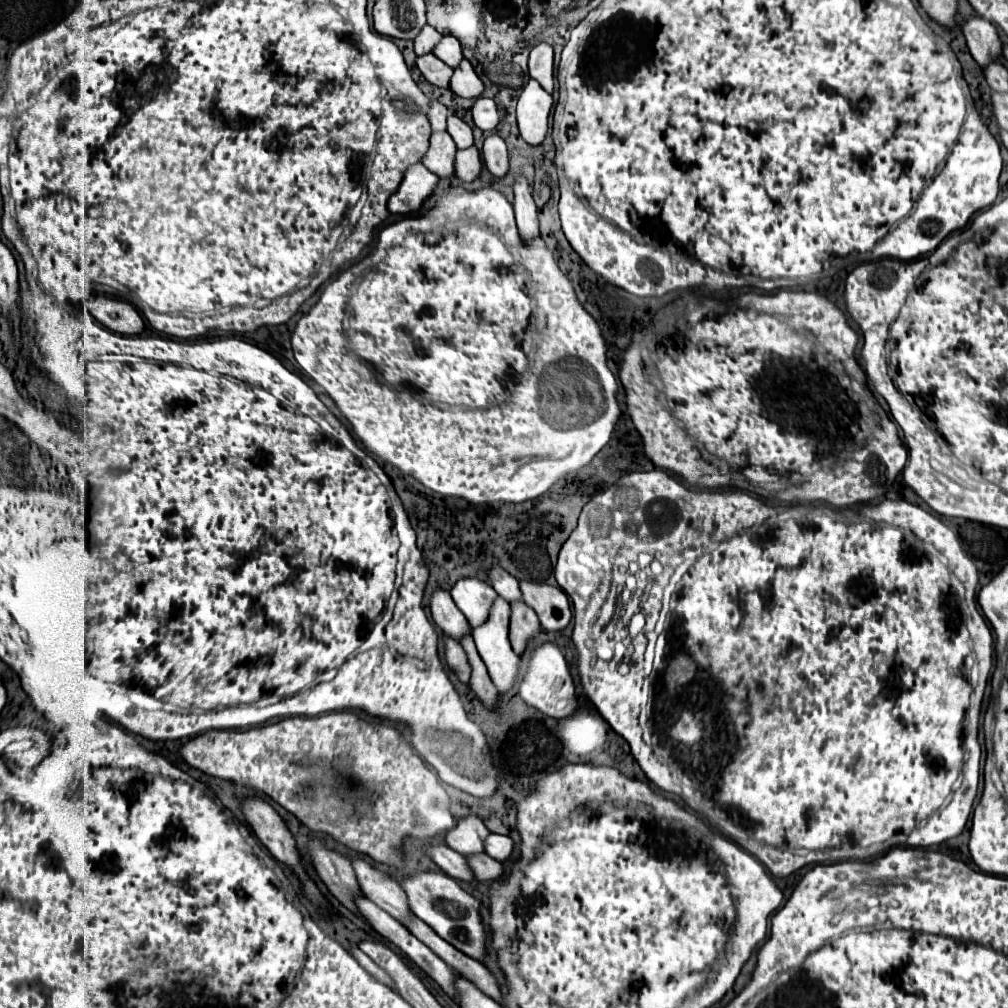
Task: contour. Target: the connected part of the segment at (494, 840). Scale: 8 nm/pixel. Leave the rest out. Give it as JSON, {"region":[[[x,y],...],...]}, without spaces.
{"region":[[[491,834],[485,840],[485,852],[499,860],[499,862],[509,862],[513,858],[515,852],[515,842],[509,836],[501,836],[501,834]]]}

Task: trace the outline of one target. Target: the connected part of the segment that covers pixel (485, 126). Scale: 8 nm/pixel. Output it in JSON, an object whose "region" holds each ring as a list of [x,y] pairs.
{"region":[[[479,98],[473,102],[473,122],[483,132],[495,132],[499,126],[499,112],[493,100]]]}

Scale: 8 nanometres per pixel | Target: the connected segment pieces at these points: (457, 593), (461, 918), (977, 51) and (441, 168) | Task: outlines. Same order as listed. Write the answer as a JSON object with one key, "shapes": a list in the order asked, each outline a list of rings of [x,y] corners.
{"shapes":[[[[477,578],[459,580],[453,586],[451,596],[473,628],[481,626],[487,620],[487,614],[489,614],[493,602],[497,598],[495,590]]],[[[417,872],[413,878],[401,884],[409,896],[409,904],[413,912],[429,924],[443,940],[459,948],[463,954],[483,962],[487,956],[487,934],[479,914],[479,900],[475,900],[469,892],[465,892],[451,876],[447,874],[433,874],[433,872]]],[[[973,16],[963,24],[963,34],[967,38],[967,46],[971,50],[973,60],[987,68],[987,64],[1001,60],[1003,56],[1003,44],[995,30],[995,26],[981,16]]],[[[447,132],[433,134],[423,164],[439,178],[451,178],[455,174],[455,152],[457,152],[455,142]]]]}

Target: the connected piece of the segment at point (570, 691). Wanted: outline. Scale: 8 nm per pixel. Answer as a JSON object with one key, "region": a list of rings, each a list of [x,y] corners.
{"region":[[[551,642],[537,646],[533,650],[533,656],[531,656],[531,662],[529,662],[529,668],[527,668],[527,676],[519,686],[519,696],[529,706],[541,710],[543,714],[547,714],[551,718],[569,718],[579,708],[575,688],[569,667],[565,658],[563,658],[563,654],[559,652],[559,648]]]}

